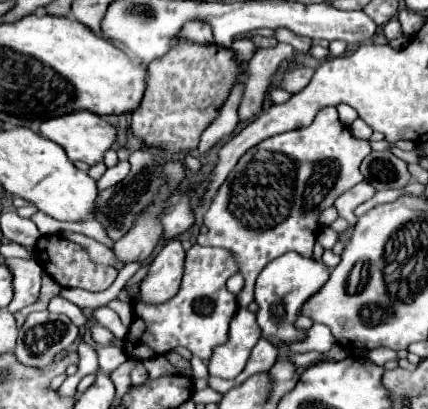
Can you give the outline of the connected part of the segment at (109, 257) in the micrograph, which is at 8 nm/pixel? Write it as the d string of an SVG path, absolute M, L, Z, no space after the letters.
M60 231L60 235L62 235L62 237L68 237L70 241L78 243L80 247L86 247L86 253L90 255L90 259L94 259L94 263L110 265L110 267L114 267L114 269L118 269L118 271L124 267L124 265L120 265L120 263L116 261L112 249L104 247L102 243L90 239L90 237L86 237L86 235L82 235L82 233L74 233L74 231Z

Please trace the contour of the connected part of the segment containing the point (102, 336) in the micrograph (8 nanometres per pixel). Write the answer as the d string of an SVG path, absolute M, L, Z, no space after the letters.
M92 325L92 327L90 327L90 337L92 337L94 343L100 343L100 345L110 343L110 341L114 339L112 333L110 333L106 327L102 327L102 325Z

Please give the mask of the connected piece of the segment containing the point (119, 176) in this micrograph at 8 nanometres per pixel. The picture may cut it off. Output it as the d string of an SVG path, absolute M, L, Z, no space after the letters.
M120 161L116 167L106 169L106 173L102 175L102 179L98 181L98 189L102 191L102 189L108 189L108 187L120 183L128 175L128 171L130 171L130 163L128 161Z

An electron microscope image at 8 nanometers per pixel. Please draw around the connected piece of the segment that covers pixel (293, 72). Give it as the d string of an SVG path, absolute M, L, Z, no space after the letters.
M308 67L288 69L288 71L284 73L284 79L282 79L280 87L286 89L286 91L290 91L290 93L298 93L298 91L302 91L302 89L310 83L312 75L314 75L314 71L308 69Z

